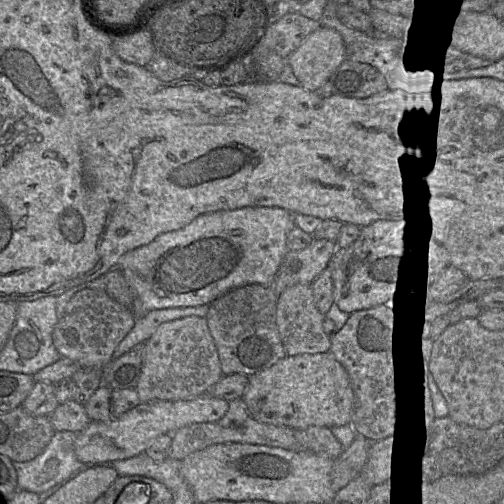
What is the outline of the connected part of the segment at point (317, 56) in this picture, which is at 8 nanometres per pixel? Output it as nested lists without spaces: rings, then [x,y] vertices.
[[[320,26],[309,34],[287,58],[300,82],[308,91],[315,91],[329,80],[346,59],[346,46],[341,34]]]

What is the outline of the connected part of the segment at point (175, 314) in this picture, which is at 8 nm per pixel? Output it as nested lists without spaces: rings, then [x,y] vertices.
[[[199,305],[155,309],[148,312],[135,320],[134,327],[119,343],[112,355],[112,359],[120,357],[138,343],[145,343],[162,323],[189,316],[206,318],[208,310],[209,305]]]

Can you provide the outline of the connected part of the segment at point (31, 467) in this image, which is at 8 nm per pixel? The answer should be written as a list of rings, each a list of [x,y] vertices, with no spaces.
[[[61,431],[61,432],[55,432],[53,437],[51,438],[50,442],[48,443],[48,445],[46,446],[46,448],[42,451],[41,454],[39,454],[35,459],[33,459],[32,461],[29,462],[25,462],[25,463],[17,463],[17,464],[12,464],[13,465],[13,469],[14,469],[14,473],[15,473],[15,484],[14,484],[14,495],[21,495],[25,492],[32,492],[32,493],[36,493],[38,495],[42,494],[43,492],[51,489],[52,487],[58,485],[58,484],[65,484],[69,479],[73,478],[74,476],[76,476],[75,474],[84,466],[94,466],[94,465],[83,465],[78,458],[76,457],[75,451],[74,451],[74,441],[75,438],[77,436],[77,433],[75,432],[71,432],[71,431]]]

